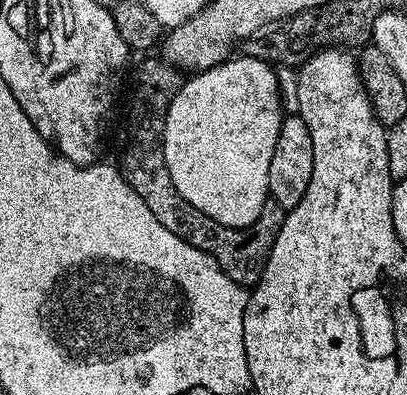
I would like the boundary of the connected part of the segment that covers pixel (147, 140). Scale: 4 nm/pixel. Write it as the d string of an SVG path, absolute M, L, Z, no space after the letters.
M163 60L141 64L140 71L136 74L136 91L132 94L132 143L125 148L124 159L118 162L118 169L142 203L143 209L149 210L154 220L162 224L162 228L170 228L170 232L186 240L186 244L214 256L214 260L218 260L222 272L226 272L230 280L234 280L239 286L251 288L266 268L266 260L274 248L274 240L278 240L278 232L282 232L286 211L278 203L269 200L264 203L254 224L234 228L218 224L210 216L206 216L206 212L194 208L174 188L164 163L162 135L168 106L185 81L185 75L181 71Z

